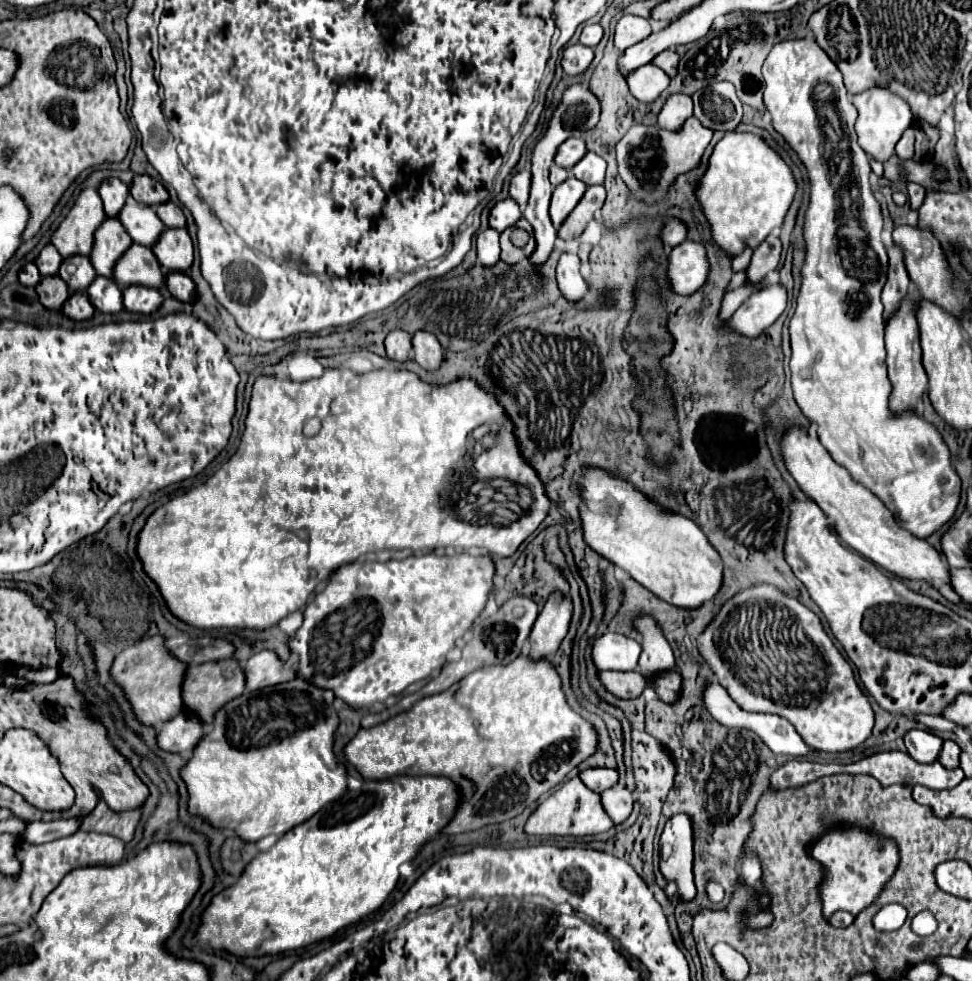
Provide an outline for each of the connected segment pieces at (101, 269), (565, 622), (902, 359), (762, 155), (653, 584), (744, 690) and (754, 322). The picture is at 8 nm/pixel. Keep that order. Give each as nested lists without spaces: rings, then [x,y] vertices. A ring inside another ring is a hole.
[[[107,218],[103,226],[95,232],[95,250],[91,252],[91,264],[95,266],[99,276],[115,278],[113,270],[117,260],[127,252],[127,246],[131,246],[129,234],[119,226],[117,218]]]
[[[553,592],[539,612],[537,622],[543,626],[533,626],[531,630],[531,658],[539,660],[543,656],[553,656],[565,638],[573,618],[573,602],[563,592]]]
[[[909,292],[885,324],[887,370],[889,370],[889,376],[891,376],[891,382],[893,382],[891,410],[915,408],[919,394],[927,388],[927,374],[925,374],[925,368],[921,364],[921,344],[919,344],[919,322],[917,322],[919,302],[921,302],[921,294]]]
[[[727,132],[717,142],[709,158],[709,168],[697,188],[697,198],[711,224],[713,240],[731,256],[737,256],[747,246],[757,248],[771,234],[771,230],[783,226],[783,220],[791,208],[795,194],[797,194],[797,182],[787,162],[761,136],[751,132]]]
[[[585,470],[583,484],[581,520],[585,542],[595,552],[677,608],[701,608],[707,600],[717,596],[723,584],[721,554],[693,520],[665,512],[631,484],[613,478],[603,470]]]
[[[755,586],[725,602],[719,614],[705,628],[703,638],[699,638],[699,650],[707,658],[709,666],[715,668],[719,684],[741,708],[751,712],[773,712],[787,718],[803,736],[803,740],[815,750],[853,750],[873,732],[875,716],[871,704],[857,686],[849,662],[823,630],[821,620],[799,600],[779,594],[775,586]]]
[[[773,284],[749,296],[739,310],[727,320],[727,324],[743,336],[755,338],[767,326],[771,326],[787,308],[787,288],[783,284]]]

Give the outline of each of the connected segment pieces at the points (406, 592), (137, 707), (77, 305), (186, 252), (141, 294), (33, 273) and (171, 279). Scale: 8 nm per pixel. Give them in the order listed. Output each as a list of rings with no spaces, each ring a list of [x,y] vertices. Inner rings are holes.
[[[431,552],[431,554],[425,554],[425,556],[407,556],[403,560],[387,560],[387,562],[357,560],[353,564],[339,566],[331,574],[325,590],[321,590],[313,598],[313,602],[305,606],[305,610],[303,610],[303,616],[305,616],[303,626],[293,634],[293,638],[289,642],[291,650],[301,656],[299,658],[299,670],[297,670],[297,674],[303,676],[303,678],[307,678],[309,682],[315,682],[315,686],[319,686],[319,688],[333,690],[335,696],[339,696],[351,708],[367,708],[367,706],[371,706],[375,702],[385,702],[391,694],[403,692],[409,684],[429,678],[429,674],[433,670],[439,670],[447,662],[447,652],[455,648],[455,640],[473,626],[473,622],[483,612],[487,600],[491,598],[491,594],[493,594],[493,576],[495,576],[495,564],[493,564],[493,560],[489,556],[471,556],[471,554],[437,556],[437,554]]]
[[[151,636],[139,644],[123,650],[115,658],[113,668],[111,668],[111,676],[127,692],[127,698],[129,698],[135,714],[139,716],[139,720],[143,724],[151,724],[151,726],[159,726],[159,724],[175,718],[175,714],[183,712],[181,684],[183,684],[185,674],[187,674],[187,664],[183,664],[169,652],[169,648],[165,646],[165,636]]]
[[[73,294],[71,298],[67,298],[67,302],[63,304],[61,312],[71,318],[71,320],[77,320],[77,322],[83,322],[83,320],[89,320],[95,312],[95,308],[91,306],[87,294]]]
[[[185,228],[165,230],[159,244],[153,246],[159,264],[171,272],[187,272],[193,264],[193,242]]]
[[[129,286],[123,290],[123,304],[129,312],[149,316],[159,310],[161,302],[163,294],[159,294],[159,290],[143,290],[143,286]]]
[[[31,262],[27,264],[21,272],[19,272],[19,282],[25,284],[25,286],[37,286],[41,282],[41,274],[37,270],[37,266]]]
[[[167,274],[167,290],[171,292],[173,298],[181,302],[195,302],[197,292],[195,292],[195,282],[187,274]]]

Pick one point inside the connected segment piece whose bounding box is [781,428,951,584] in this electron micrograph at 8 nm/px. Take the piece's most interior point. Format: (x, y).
(864, 524)

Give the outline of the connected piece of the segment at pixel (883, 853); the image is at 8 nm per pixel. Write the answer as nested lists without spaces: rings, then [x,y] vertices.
[[[859,828],[835,830],[833,834],[821,838],[821,842],[813,846],[813,856],[825,866],[825,882],[821,890],[823,916],[829,919],[829,923],[834,927],[847,927],[852,924],[855,916],[865,906],[869,906],[869,902],[879,894],[885,882],[889,882],[897,866],[895,842]]]

